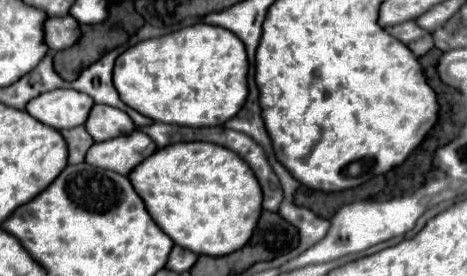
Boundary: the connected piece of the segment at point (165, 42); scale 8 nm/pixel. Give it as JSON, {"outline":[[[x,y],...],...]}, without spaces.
{"outline":[[[197,23],[193,27],[185,27],[169,35],[147,39],[129,47],[125,53],[117,57],[113,83],[121,99],[131,109],[143,113],[153,121],[185,125],[185,127],[211,127],[211,125],[215,127],[215,125],[225,125],[245,105],[249,95],[247,71],[249,71],[247,51],[235,33],[223,27]]]}

